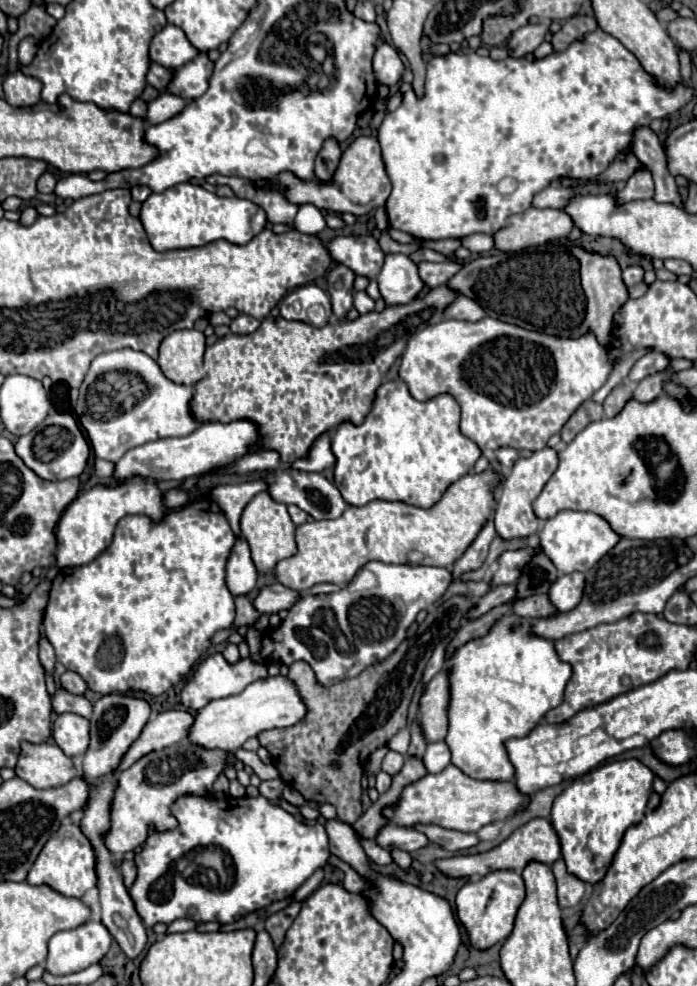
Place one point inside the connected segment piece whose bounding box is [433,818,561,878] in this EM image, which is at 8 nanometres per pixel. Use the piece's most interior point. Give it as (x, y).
(536, 841)

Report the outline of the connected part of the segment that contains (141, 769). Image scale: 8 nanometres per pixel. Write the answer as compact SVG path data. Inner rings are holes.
M181 742L179 746L167 746L163 750L149 752L119 774L119 786L113 796L111 810L111 832L105 836L105 844L113 854L125 854L145 844L151 826L159 828L161 832L173 830L177 826L177 820L171 814L173 802L181 796L211 794L213 782L229 766L235 770L243 768L243 762L239 762L231 750L209 750L191 742Z

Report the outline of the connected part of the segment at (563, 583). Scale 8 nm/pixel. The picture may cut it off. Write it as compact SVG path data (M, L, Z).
M573 572L559 576L557 582L553 582L553 590L549 590L549 598L553 598L553 604L561 612L573 610L583 596L585 588L585 574L583 572Z

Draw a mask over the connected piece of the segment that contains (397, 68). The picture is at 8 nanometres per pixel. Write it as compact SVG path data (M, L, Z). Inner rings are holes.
M383 44L383 46L379 46L377 52L375 52L373 70L375 70L377 82L391 88L391 86L395 86L397 82L403 80L405 64L403 64L399 52L397 52L393 46Z

